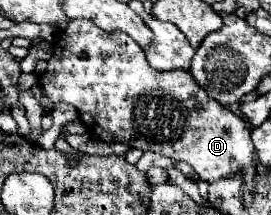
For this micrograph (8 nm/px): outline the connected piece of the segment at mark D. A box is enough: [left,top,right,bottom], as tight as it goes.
[39,19,255,187]

